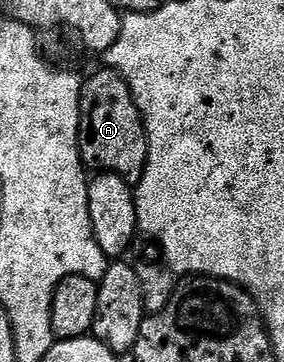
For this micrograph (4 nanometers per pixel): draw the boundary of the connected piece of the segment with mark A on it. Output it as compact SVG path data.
M101 67L98 73L86 76L81 86L82 162L90 170L114 173L130 183L136 183L145 170L148 154L149 140L145 134L145 124L129 84L108 67Z

